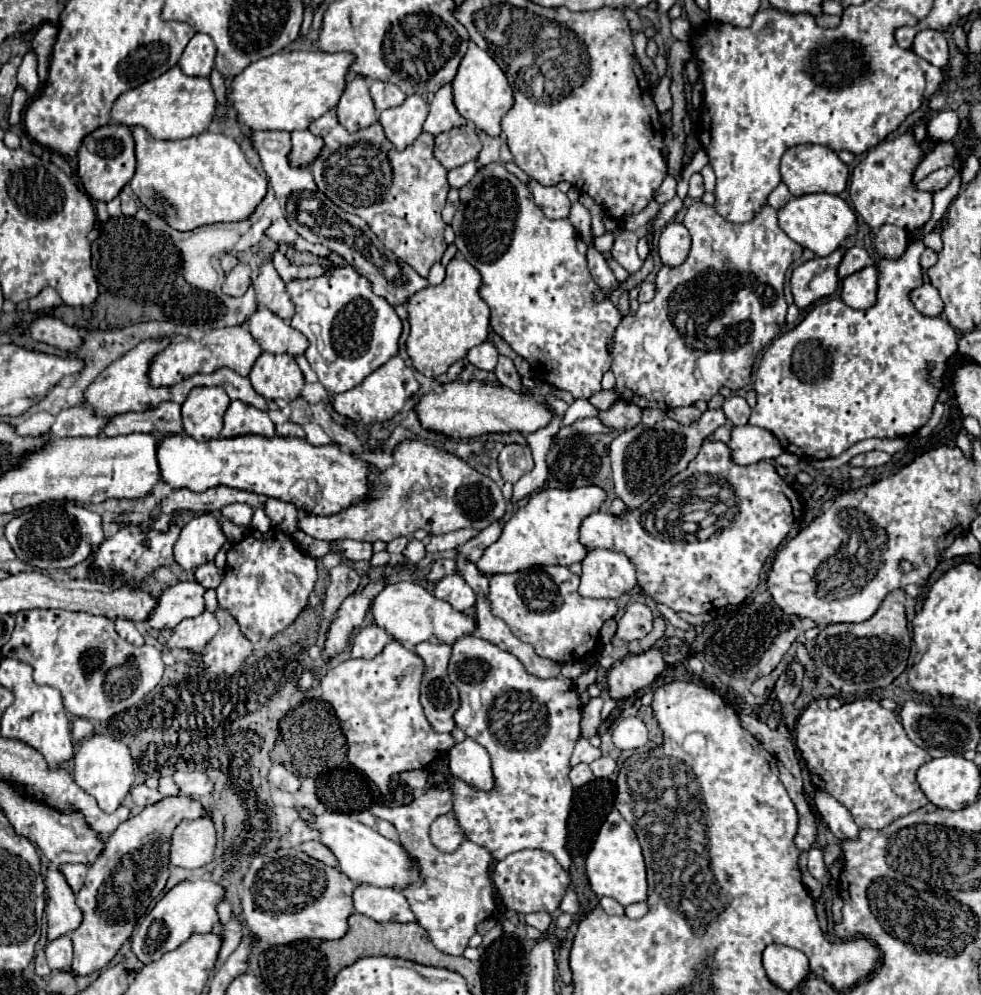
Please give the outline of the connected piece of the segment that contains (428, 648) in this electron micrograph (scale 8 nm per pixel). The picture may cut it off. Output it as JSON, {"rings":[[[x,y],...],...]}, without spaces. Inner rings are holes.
{"rings":[[[418,643],[414,647],[414,653],[424,661],[424,675],[422,675],[422,687],[420,687],[420,703],[424,707],[424,715],[438,733],[450,733],[454,729],[452,713],[458,709],[458,693],[448,681],[448,659],[450,659],[450,645],[446,643]]]}

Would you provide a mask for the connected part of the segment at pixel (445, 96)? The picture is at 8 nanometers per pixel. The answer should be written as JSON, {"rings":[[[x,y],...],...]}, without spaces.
{"rings":[[[446,83],[436,91],[430,103],[430,113],[424,123],[424,129],[430,131],[432,135],[438,135],[460,125],[466,125],[466,119],[456,111],[452,101],[452,85]]]}

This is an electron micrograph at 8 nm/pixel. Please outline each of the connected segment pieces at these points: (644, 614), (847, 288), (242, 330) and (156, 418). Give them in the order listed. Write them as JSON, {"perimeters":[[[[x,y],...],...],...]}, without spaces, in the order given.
{"perimeters":[[[[630,603],[626,607],[626,611],[624,611],[624,617],[618,621],[616,635],[622,641],[642,639],[642,637],[646,637],[652,631],[652,621],[654,621],[654,615],[652,615],[648,605]]],[[[876,265],[866,267],[842,281],[842,301],[852,309],[868,309],[876,303],[878,271]]],[[[222,327],[212,329],[206,333],[198,343],[194,341],[182,341],[182,343],[170,343],[166,349],[156,353],[148,367],[148,381],[152,387],[172,387],[184,379],[190,379],[198,373],[214,373],[218,369],[232,369],[238,375],[246,377],[250,373],[250,367],[254,365],[256,357],[262,353],[260,345],[252,339],[246,327]]],[[[166,401],[166,403],[160,403],[152,411],[116,415],[102,429],[102,433],[108,435],[108,437],[136,433],[136,431],[154,433],[154,435],[162,435],[162,437],[170,437],[170,435],[182,433],[184,427],[182,427],[180,405],[174,403],[174,401]]]]}

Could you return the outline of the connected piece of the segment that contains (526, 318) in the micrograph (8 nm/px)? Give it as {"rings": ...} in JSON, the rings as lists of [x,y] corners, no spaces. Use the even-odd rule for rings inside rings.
{"rings":[[[490,163],[486,167],[482,167],[478,171],[478,175],[460,189],[460,205],[458,205],[458,211],[452,219],[452,229],[456,233],[456,241],[454,245],[458,247],[460,255],[480,271],[482,275],[482,285],[480,285],[480,297],[486,301],[486,305],[490,307],[490,325],[492,329],[496,331],[496,335],[500,335],[522,359],[526,359],[532,367],[532,373],[540,379],[540,381],[546,381],[558,389],[564,389],[564,391],[570,391],[576,399],[590,399],[594,393],[600,391],[600,381],[602,381],[602,375],[604,371],[610,369],[612,365],[612,353],[608,351],[608,347],[614,343],[614,331],[618,327],[618,323],[622,321],[622,313],[618,311],[618,307],[610,301],[610,297],[596,285],[596,281],[592,279],[590,271],[588,271],[588,265],[586,265],[586,257],[582,253],[578,253],[576,249],[576,239],[578,239],[578,233],[576,229],[572,227],[572,223],[568,219],[558,219],[558,221],[552,221],[548,219],[542,209],[534,203],[532,199],[532,193],[528,189],[526,183],[522,183],[516,175],[512,175],[510,171],[506,171],[506,167],[502,163]]]}

